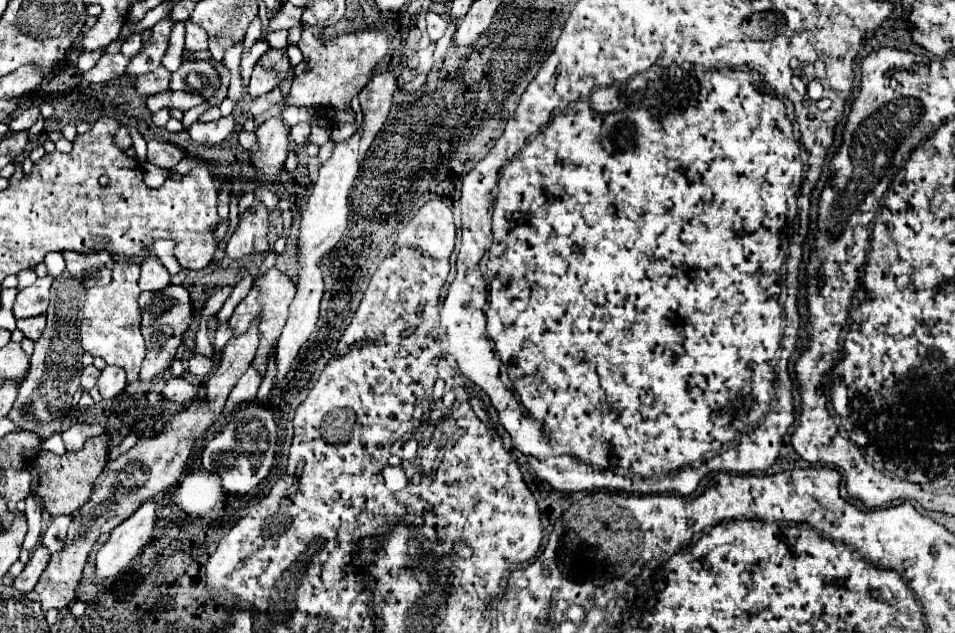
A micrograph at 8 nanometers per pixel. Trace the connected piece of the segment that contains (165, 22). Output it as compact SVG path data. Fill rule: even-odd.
M169 17L161 19L157 25L153 25L151 29L151 39L143 43L141 51L131 59L125 75L129 77L137 77L143 73L151 73L161 65L161 57L169 45L169 33L173 29L173 21Z

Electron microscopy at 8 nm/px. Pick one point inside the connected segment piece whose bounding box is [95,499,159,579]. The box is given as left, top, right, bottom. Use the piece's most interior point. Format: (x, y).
(127, 540)

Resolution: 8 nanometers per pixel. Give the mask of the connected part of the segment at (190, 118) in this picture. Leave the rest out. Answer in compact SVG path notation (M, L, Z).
M203 101L201 105L197 105L197 107L193 107L191 111L187 111L185 113L185 117L183 117L183 127L187 129L191 123L195 123L197 121L197 117L201 115L201 113L205 113L209 109L209 105L207 105L207 101Z

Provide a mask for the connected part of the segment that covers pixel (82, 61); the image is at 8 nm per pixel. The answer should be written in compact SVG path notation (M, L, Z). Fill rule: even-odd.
M99 49L99 51L91 51L91 53L83 53L83 55L79 57L75 69L77 69L79 73L87 73L87 71L99 61L101 55L103 55L103 49Z

